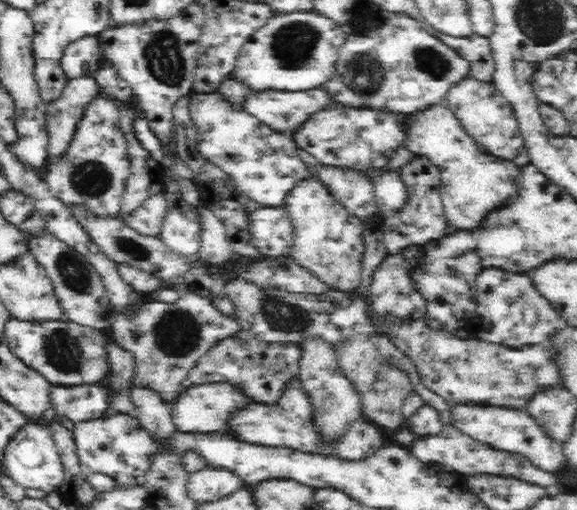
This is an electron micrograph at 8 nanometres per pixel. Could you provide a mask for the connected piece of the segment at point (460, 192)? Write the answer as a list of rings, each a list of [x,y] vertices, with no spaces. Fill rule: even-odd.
[[[430,107],[422,119],[414,119],[404,148],[427,157],[440,170],[441,196],[448,225],[459,231],[476,231],[494,211],[510,205],[522,191],[522,164],[515,158],[500,158],[468,134],[450,111]]]

